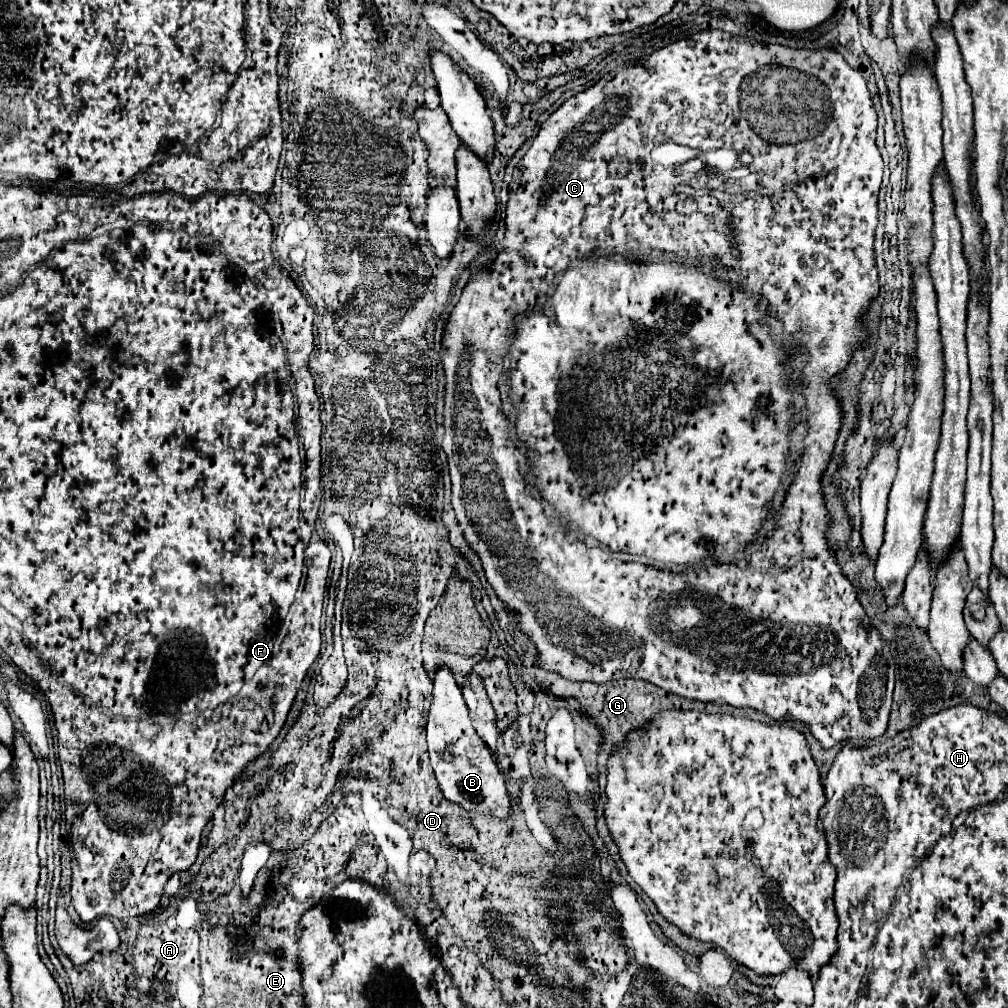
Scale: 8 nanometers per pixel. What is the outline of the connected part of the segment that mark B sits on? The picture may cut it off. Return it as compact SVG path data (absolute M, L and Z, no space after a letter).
M440 664L440 668L434 672L432 686L432 706L428 712L426 736L430 764L434 768L440 790L450 802L456 802L470 812L476 810L482 814L506 818L510 814L510 796L506 792L504 776L500 774L492 752L486 748L484 740L472 726L468 706L462 698L460 686L456 684L456 678L452 676L452 670Z

